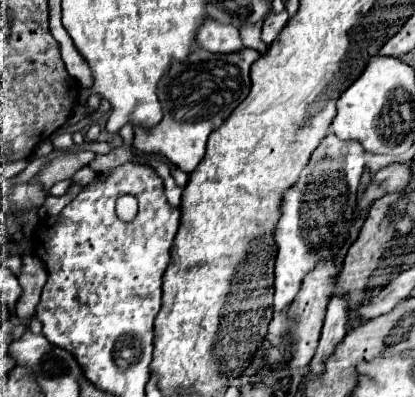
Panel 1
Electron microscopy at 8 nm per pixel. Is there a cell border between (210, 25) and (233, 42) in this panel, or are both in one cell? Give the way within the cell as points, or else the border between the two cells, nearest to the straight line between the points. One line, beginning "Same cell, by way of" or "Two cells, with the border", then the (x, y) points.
Same cell, by way of (232, 41)

